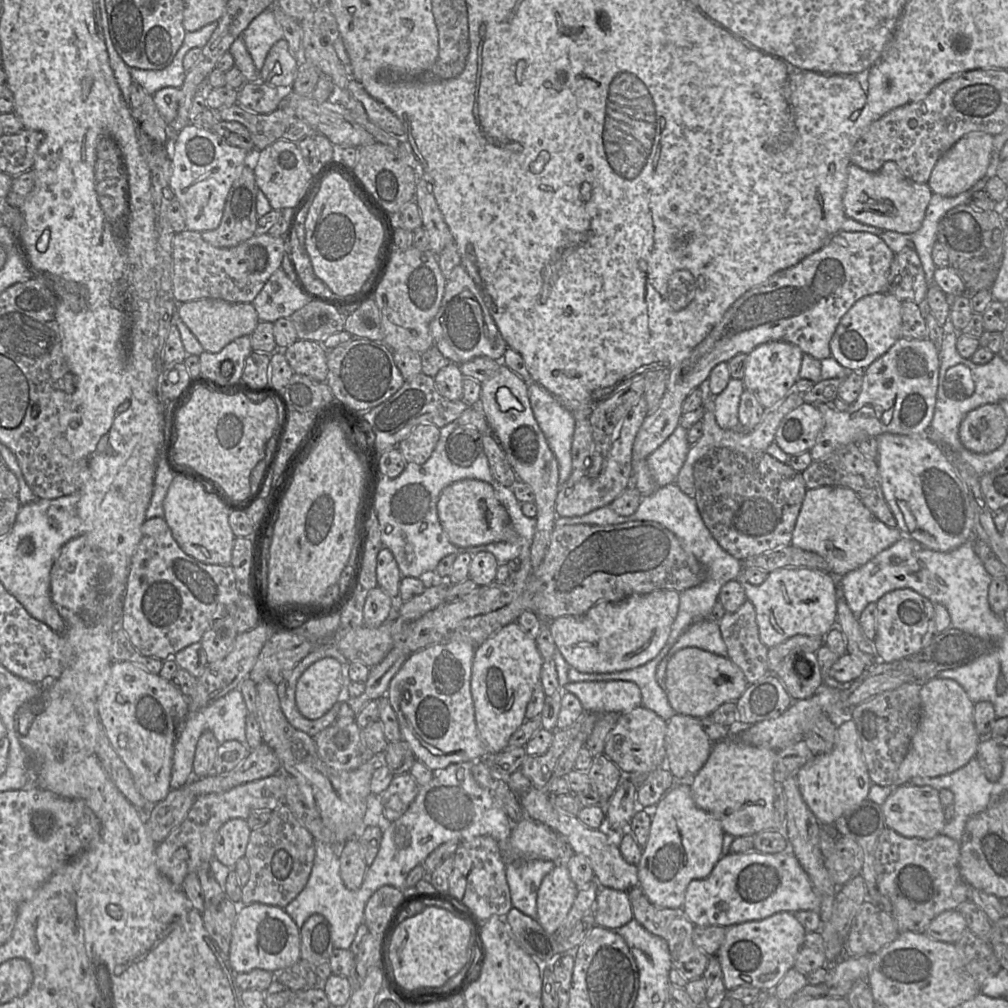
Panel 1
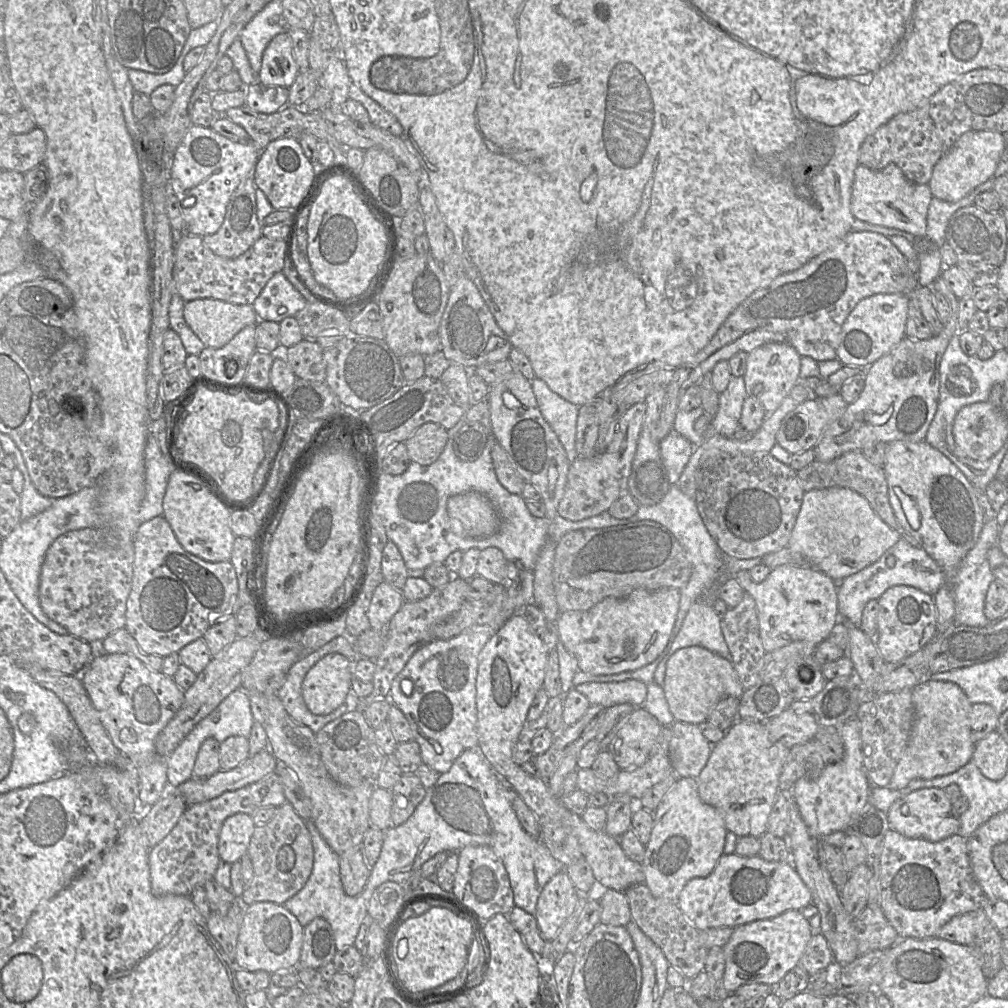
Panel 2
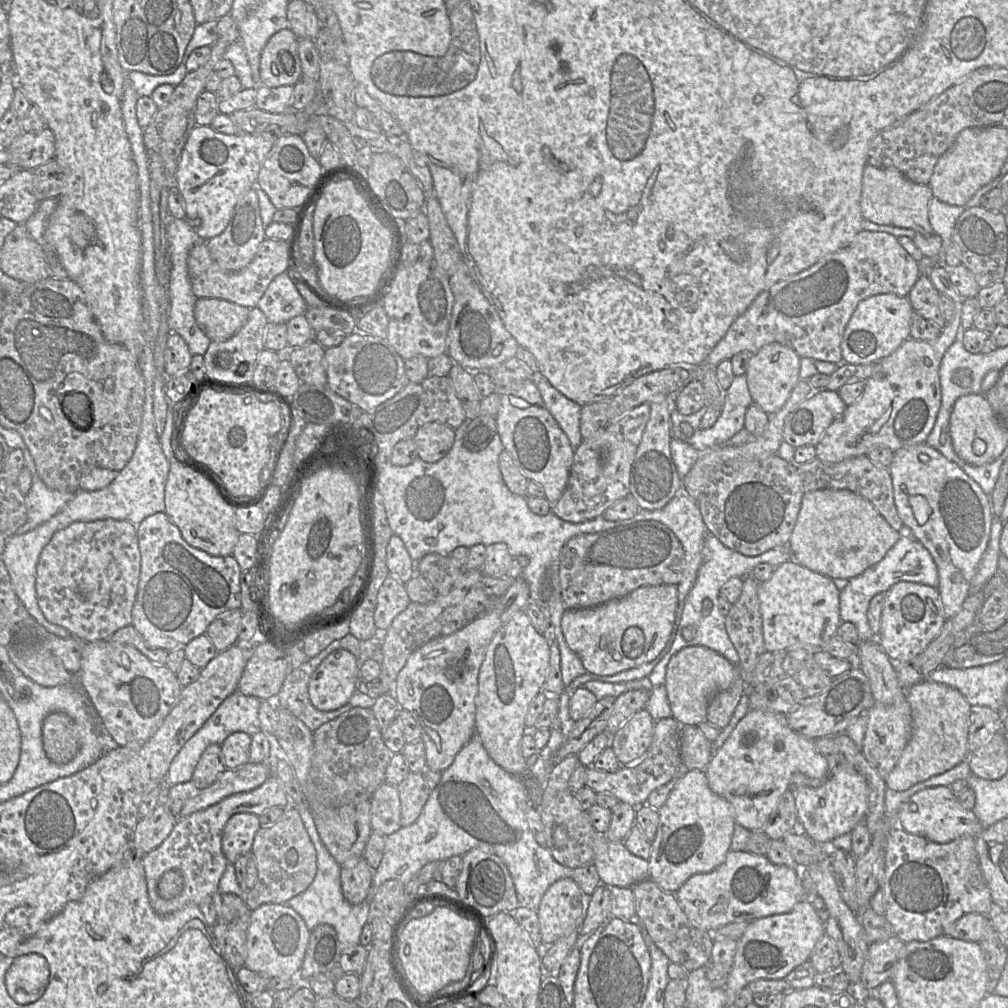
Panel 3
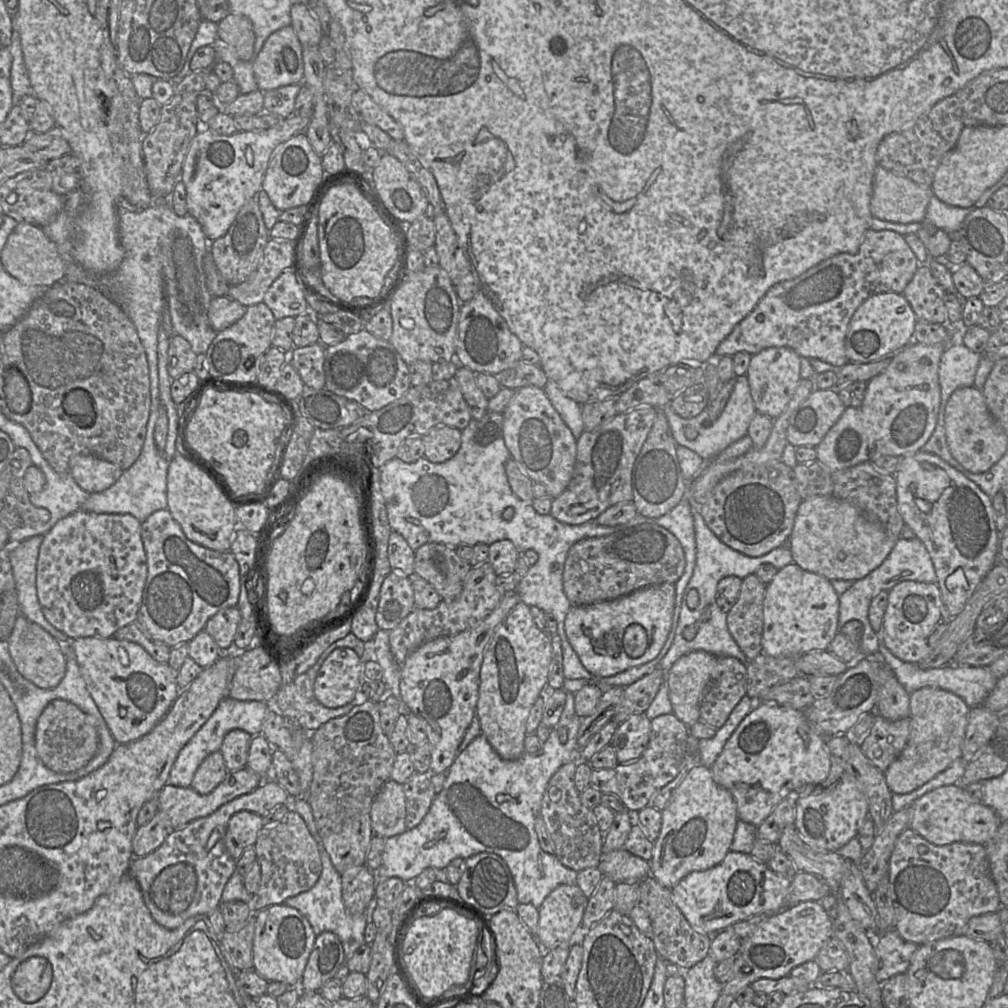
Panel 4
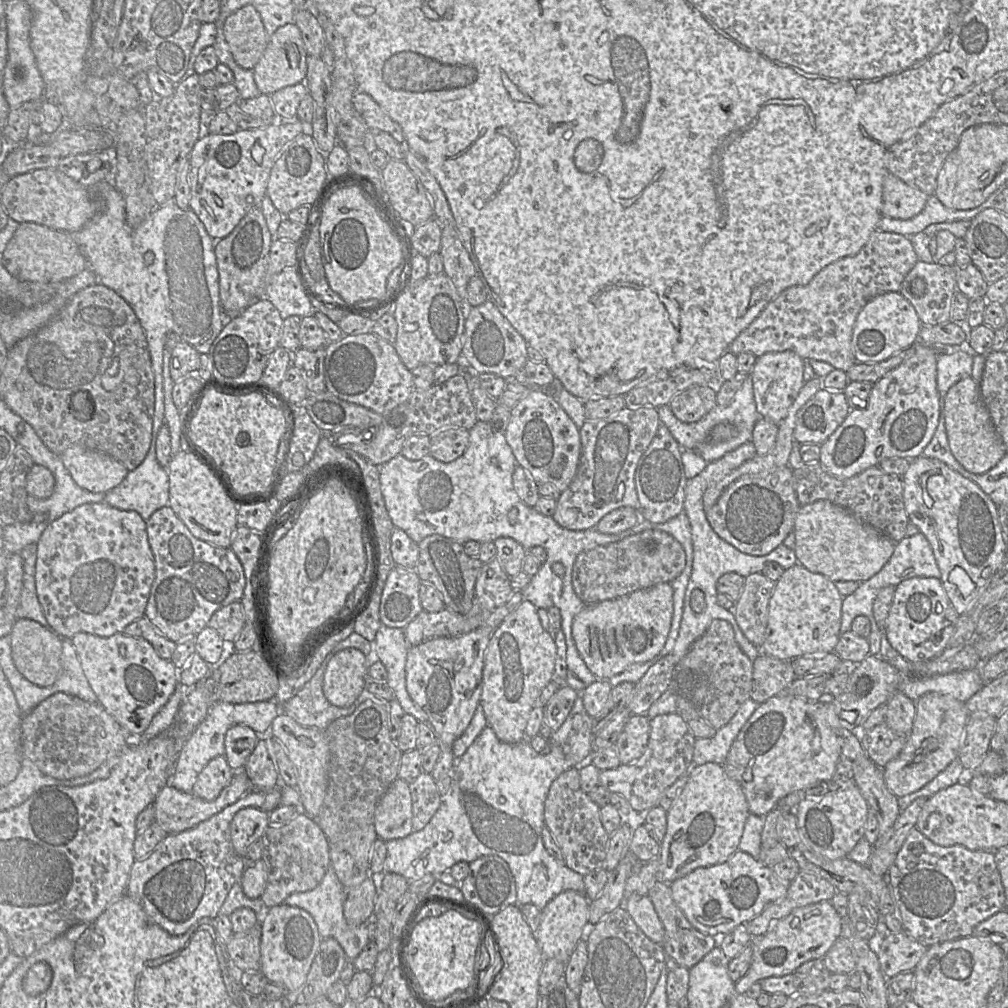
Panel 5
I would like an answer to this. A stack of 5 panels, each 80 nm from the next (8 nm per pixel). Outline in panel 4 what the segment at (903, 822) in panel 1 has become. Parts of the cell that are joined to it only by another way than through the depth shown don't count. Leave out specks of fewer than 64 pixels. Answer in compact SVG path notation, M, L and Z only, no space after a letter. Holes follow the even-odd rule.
M956 785L936 788L911 804L912 817L909 828L934 845L954 842L985 845L997 832L1002 820L997 813L982 802L975 802Z

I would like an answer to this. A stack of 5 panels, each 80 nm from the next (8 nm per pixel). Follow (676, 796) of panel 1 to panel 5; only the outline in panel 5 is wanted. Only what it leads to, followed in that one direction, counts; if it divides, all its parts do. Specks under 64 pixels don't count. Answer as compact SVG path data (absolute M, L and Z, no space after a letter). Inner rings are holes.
M697 765L667 811L667 831L660 843L659 878L665 883L682 878L697 868L726 862L737 850L749 806L740 784L729 778L722 765Z

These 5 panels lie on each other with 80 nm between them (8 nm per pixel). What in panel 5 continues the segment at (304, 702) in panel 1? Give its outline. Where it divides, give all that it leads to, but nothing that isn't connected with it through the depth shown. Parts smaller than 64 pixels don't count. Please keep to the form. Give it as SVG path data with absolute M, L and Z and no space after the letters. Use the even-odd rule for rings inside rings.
M346 648L329 661L324 674L323 693L337 707L349 707L361 695L368 682L367 656L356 648Z

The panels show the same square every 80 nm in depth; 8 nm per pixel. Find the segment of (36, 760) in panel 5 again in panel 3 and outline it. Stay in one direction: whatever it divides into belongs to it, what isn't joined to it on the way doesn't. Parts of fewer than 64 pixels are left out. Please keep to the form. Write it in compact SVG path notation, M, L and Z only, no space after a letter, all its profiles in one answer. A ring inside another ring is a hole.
M52 712L42 724L42 742L47 757L56 764L66 764L77 754L81 744L79 726L67 714Z

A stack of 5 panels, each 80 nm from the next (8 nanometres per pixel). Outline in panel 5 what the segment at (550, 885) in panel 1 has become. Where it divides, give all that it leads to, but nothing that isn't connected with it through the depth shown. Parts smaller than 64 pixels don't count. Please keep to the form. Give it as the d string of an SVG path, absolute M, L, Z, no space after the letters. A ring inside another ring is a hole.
M566 890L554 897L542 909L536 939L545 959L555 958L568 962L577 943L581 940L583 927L588 922L589 901L585 893Z

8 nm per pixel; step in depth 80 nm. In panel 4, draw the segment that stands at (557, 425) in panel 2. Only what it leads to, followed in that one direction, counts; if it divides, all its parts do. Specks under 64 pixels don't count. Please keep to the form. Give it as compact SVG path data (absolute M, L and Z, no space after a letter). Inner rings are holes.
M548 379L543 388L555 410L578 440L584 431L582 405L565 396L555 381Z

